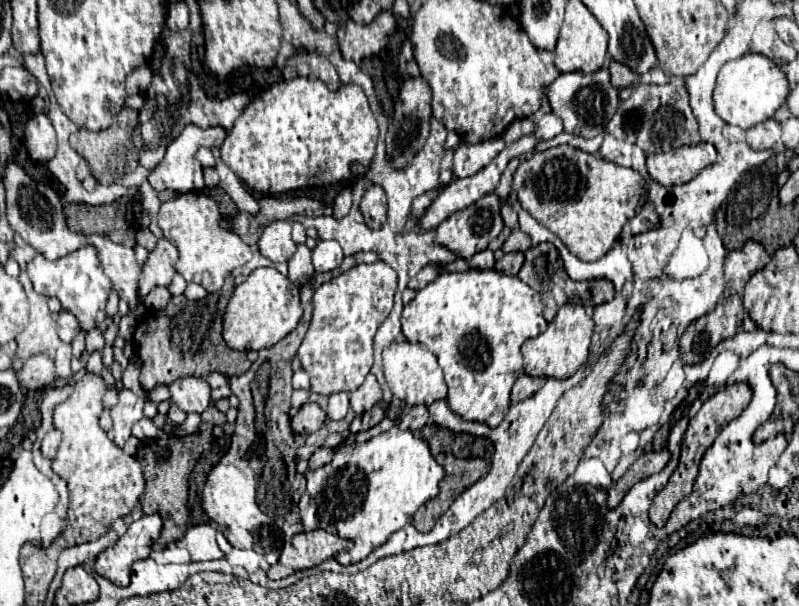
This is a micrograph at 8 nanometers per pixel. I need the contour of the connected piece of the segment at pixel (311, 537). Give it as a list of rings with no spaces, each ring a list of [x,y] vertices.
[[[324,529],[298,533],[284,547],[280,561],[268,571],[268,575],[270,579],[282,579],[294,571],[316,567],[322,561],[336,557],[338,551],[350,549],[352,545],[350,540],[342,539],[334,533],[326,533]]]

